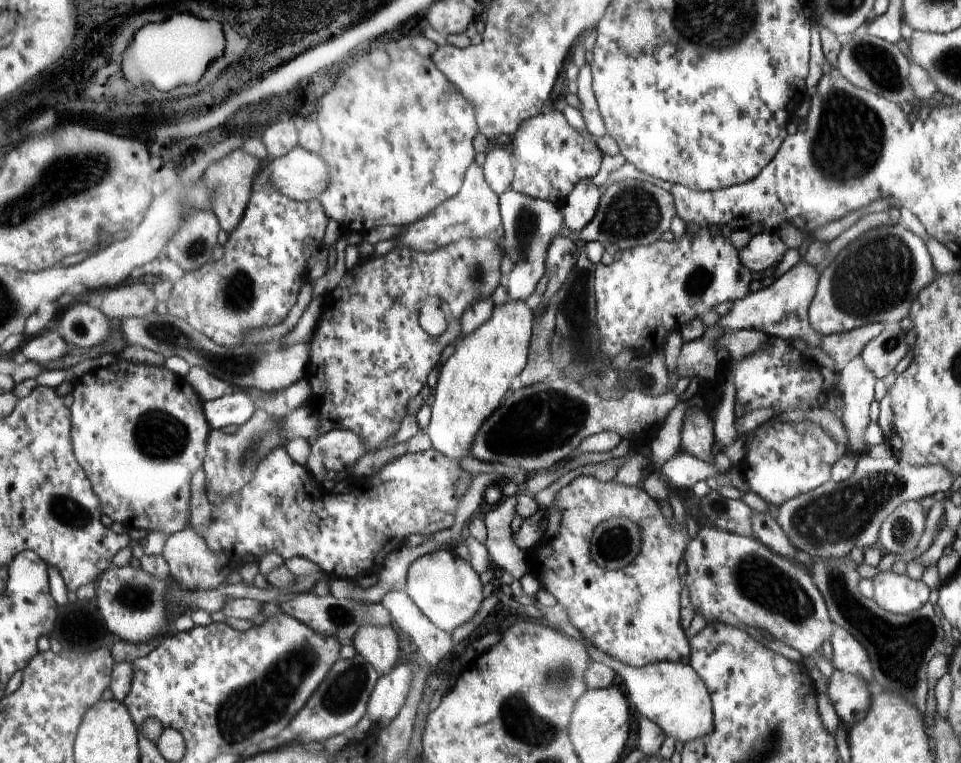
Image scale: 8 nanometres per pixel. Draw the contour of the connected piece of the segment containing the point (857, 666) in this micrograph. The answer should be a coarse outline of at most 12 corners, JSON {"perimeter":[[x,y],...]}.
{"perimeter":[[844,628],[831,637],[834,670],[874,682],[868,652]]}

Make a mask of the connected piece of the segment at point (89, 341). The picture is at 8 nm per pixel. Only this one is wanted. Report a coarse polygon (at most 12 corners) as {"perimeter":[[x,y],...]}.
{"perimeter":[[84,302],[68,308],[60,332],[91,349],[110,338],[112,320]]}

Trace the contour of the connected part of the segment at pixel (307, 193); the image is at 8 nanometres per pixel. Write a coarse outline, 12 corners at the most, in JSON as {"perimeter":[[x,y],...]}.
{"perimeter":[[296,146],[269,165],[278,192],[317,199],[329,185],[320,156]]}

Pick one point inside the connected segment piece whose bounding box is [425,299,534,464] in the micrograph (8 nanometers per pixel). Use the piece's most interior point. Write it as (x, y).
(472, 383)

